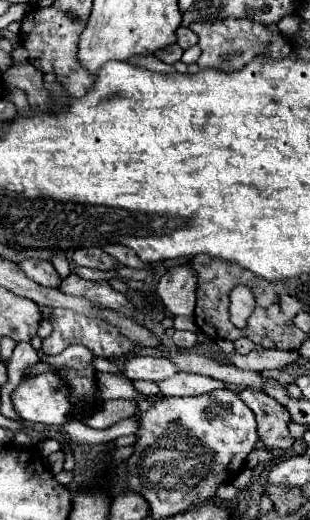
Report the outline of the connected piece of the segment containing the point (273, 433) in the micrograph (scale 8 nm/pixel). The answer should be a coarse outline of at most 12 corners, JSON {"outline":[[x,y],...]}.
{"outline":[[237,392],[257,418],[265,448],[289,450],[289,412],[265,392]]}

